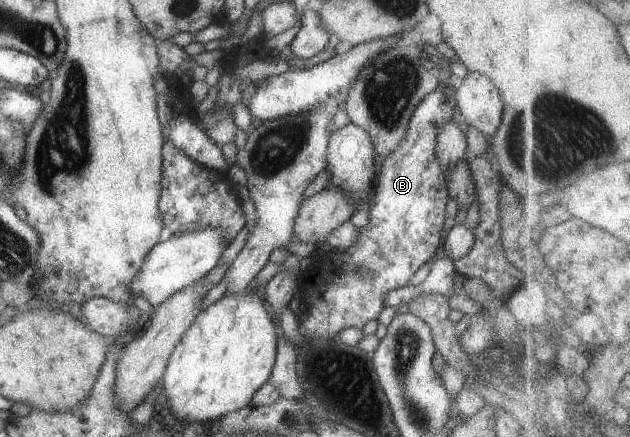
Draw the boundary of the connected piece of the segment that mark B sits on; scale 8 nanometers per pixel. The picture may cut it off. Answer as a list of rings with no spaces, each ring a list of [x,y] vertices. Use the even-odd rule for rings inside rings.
[[[438,87],[429,93],[417,105],[409,119],[407,133],[403,143],[383,160],[377,170],[377,177],[373,193],[369,198],[369,222],[363,229],[357,228],[357,236],[349,247],[339,249],[343,255],[343,263],[347,269],[337,265],[335,261],[323,261],[315,257],[315,261],[307,271],[297,276],[297,292],[305,299],[305,313],[297,319],[301,335],[308,339],[333,339],[343,329],[357,328],[361,330],[368,322],[378,319],[386,307],[388,295],[411,283],[415,273],[426,263],[440,253],[443,237],[444,222],[447,217],[448,189],[443,169],[437,161],[436,140],[439,126],[445,125],[455,111],[454,97],[445,95],[445,91]],[[359,269],[367,271],[367,277],[359,277]]]

